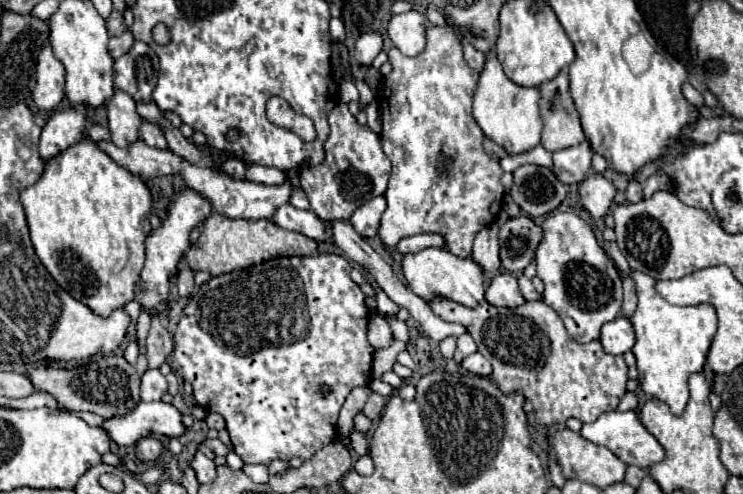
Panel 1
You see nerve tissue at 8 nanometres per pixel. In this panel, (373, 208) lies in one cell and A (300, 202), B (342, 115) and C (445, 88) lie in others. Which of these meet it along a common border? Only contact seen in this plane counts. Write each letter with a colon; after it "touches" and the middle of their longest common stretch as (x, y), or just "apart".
A: apart
B: touches (363, 204)
C: touches (382, 214)

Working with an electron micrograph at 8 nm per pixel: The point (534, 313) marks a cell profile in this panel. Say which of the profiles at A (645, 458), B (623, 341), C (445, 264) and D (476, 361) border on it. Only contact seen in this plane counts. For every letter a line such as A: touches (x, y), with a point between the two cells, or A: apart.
A: touches (599, 415)
B: touches (608, 352)
C: touches (455, 301)
D: touches (487, 360)

